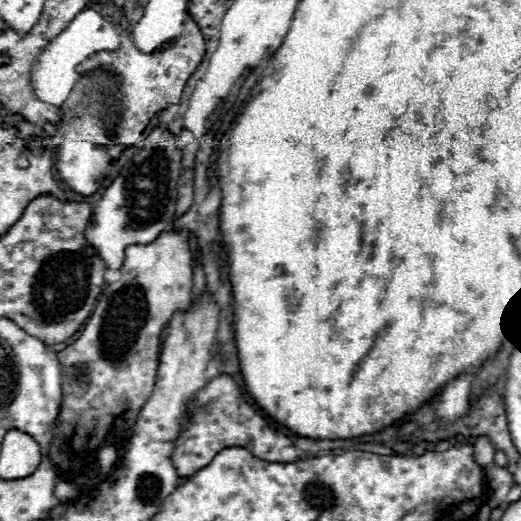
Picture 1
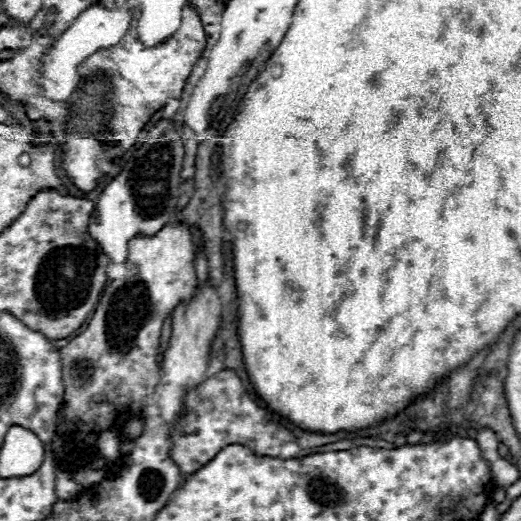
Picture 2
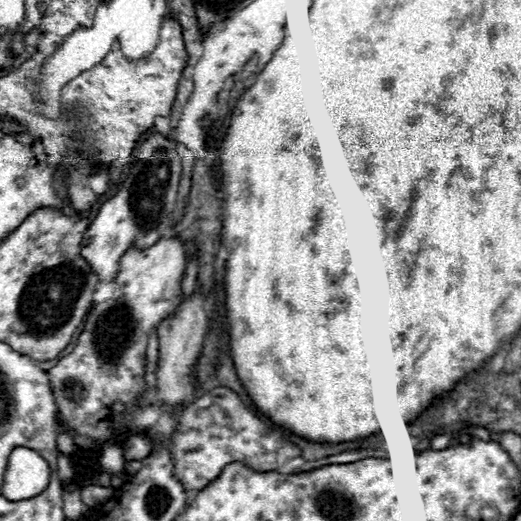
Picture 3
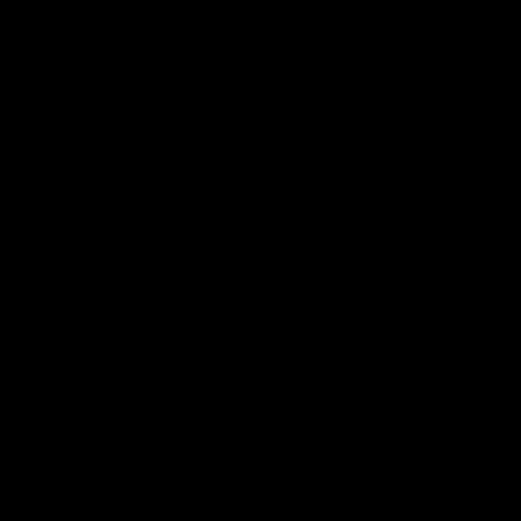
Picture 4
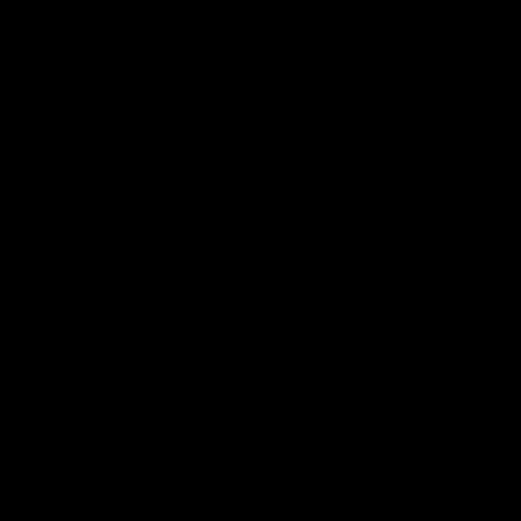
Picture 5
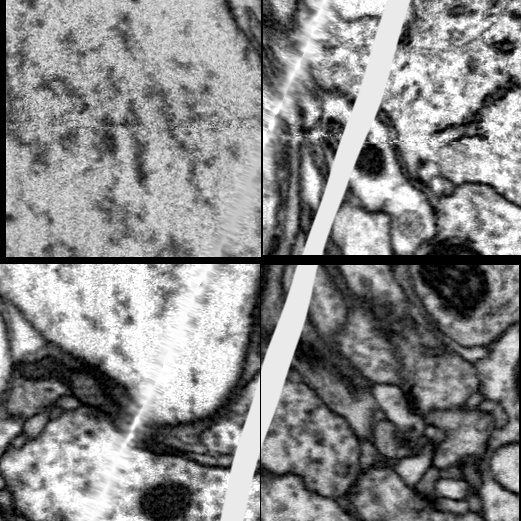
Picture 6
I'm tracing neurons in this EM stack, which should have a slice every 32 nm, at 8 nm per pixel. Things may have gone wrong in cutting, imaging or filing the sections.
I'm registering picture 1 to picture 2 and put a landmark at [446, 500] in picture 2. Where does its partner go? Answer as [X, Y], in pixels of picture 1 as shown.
[444, 505]

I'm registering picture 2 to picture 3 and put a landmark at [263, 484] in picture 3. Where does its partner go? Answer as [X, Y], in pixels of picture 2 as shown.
[258, 469]

